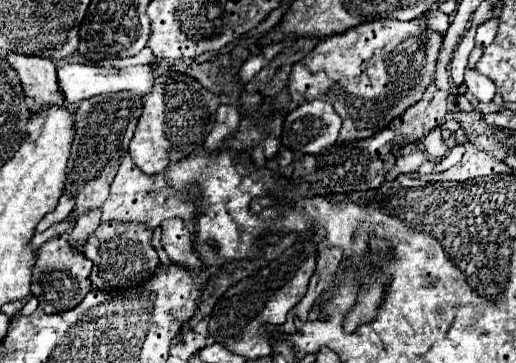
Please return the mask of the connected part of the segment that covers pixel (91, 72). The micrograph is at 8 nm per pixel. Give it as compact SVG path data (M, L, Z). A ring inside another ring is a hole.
M65 64L57 68L57 82L59 82L59 92L65 96L69 104L77 104L97 96L97 94L109 94L109 92L119 92L119 90L133 90L141 96L149 94L153 84L155 84L155 74L151 66L129 66L129 68L99 68L91 64Z

